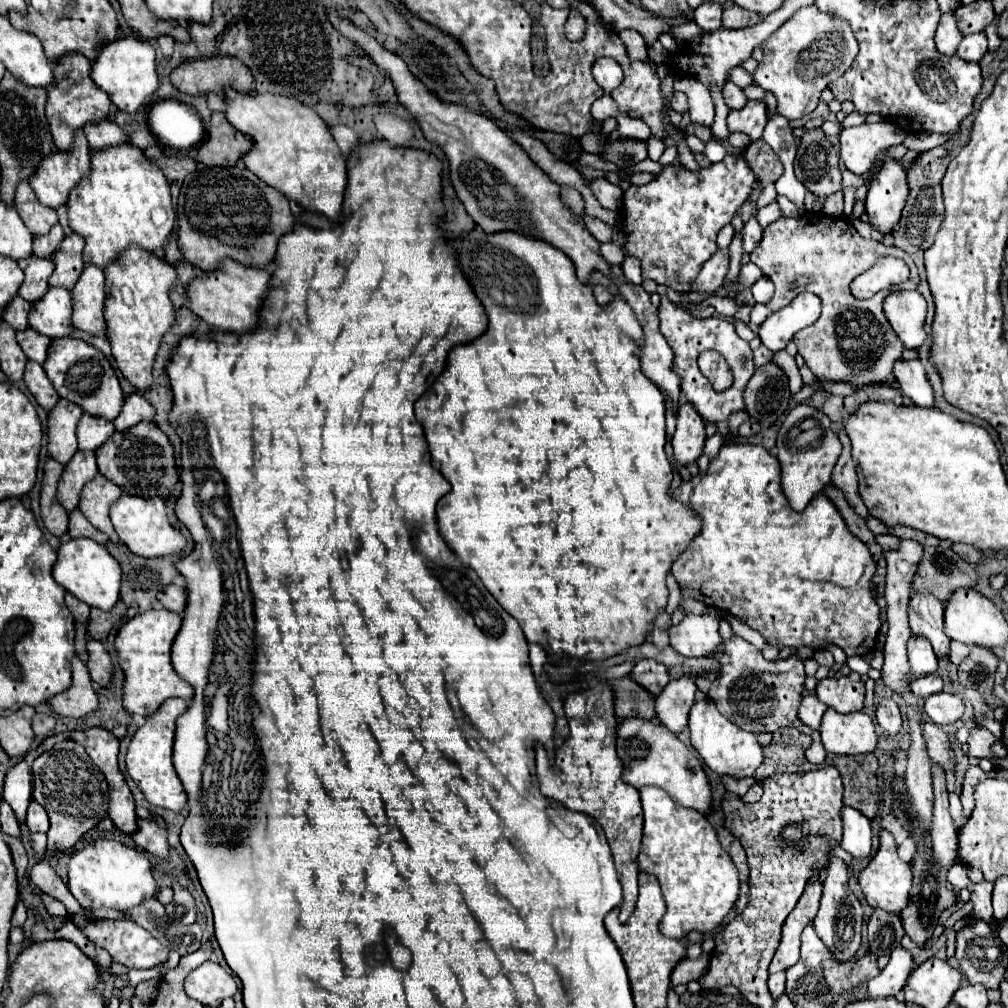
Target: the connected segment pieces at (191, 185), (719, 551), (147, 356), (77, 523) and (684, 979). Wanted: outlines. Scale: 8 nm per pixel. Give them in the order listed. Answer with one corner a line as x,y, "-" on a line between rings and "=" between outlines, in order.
237,164
233,168
199,168
193,174
189,174
181,186
177,218
179,218
179,248
183,256
201,272
213,272
223,258
231,258
249,268
273,270
277,242
281,236
289,234
295,226
289,200
275,188
261,182
243,164
=
725,444
719,452
719,456
709,464
709,470
705,476
701,476
699,484
693,488
693,494
689,498
689,506
693,512
697,512
697,516
701,518
701,532
699,536
695,536
695,540
685,548
685,552
679,554
679,558
675,560
675,564
671,566
671,572
675,576
675,580
681,586
681,594
685,598
697,598
707,606
715,606
721,610
729,610
731,614
745,618
745,622
761,632
761,636
769,642
769,644
777,644
779,648
783,646
791,646
791,648
801,648
801,646
809,646
809,648
817,648
823,646
827,642
837,644
847,656
863,656
869,654
875,648
875,638
881,626
879,620
879,606
877,606
877,598
873,594
871,588
871,578
875,576
875,560
867,548
865,542
861,542
857,536
853,536
841,516
841,512
835,508
835,504
821,492
817,494
809,506
803,512
795,512
787,500
787,496
783,494
781,482
779,482
779,462
775,456
771,456
763,446
757,444
=
139,246
127,248
119,260
105,268
105,320
107,338
113,348
113,358
123,376
141,392
147,392
153,384
153,362
161,346
163,334
175,322
175,308
169,298
171,288
177,284
177,272
165,260
143,252
=
79,510
69,512
69,536
71,538
91,538
99,544
107,544
107,536
99,532
93,524
89,524
89,520
=
703,954
695,960
683,958
671,974
671,984
679,986
679,984
689,984
693,980
699,980
699,976
703,976
703,972
707,970
707,964
709,964
709,958

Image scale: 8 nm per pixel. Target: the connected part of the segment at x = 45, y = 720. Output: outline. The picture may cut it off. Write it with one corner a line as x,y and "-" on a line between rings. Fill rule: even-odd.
35,714
33,718
33,732
37,736
51,736
55,728
55,718
49,714

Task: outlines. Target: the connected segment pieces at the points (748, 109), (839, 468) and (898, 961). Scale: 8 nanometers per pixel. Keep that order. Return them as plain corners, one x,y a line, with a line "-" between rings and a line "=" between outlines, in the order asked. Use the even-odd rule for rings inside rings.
749,100
743,108
731,110
727,124
729,124
729,132
745,132
751,140
759,140
767,124
765,102
=
845,428
839,430
839,440
843,444
843,452
841,452
841,456
833,468
831,480
837,488
841,488
845,492
845,496
847,496
849,504
855,508
855,512
859,516
867,518
869,514
867,514
867,508
865,508
861,494
859,494
859,488
857,488
857,464
851,458
851,442
849,442
849,436
845,434
=
895,948
895,952
891,952
889,964
881,970
879,976
871,978
867,984
867,998
883,998
883,996
897,996
909,974
913,970
913,958
905,948

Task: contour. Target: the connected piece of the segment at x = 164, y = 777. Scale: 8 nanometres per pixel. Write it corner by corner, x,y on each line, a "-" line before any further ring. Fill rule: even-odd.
169,698
161,708
147,718
147,722
135,732
127,750
127,772
139,790
145,794
145,800
151,806
167,808
173,812
181,812
187,804
187,794
183,784
173,768
173,738
175,738
175,720
189,708
183,698

